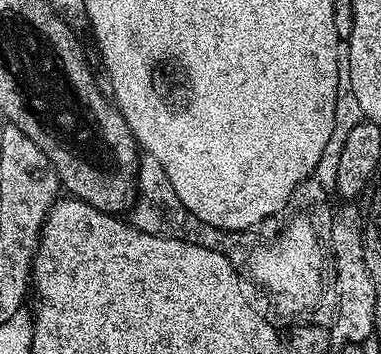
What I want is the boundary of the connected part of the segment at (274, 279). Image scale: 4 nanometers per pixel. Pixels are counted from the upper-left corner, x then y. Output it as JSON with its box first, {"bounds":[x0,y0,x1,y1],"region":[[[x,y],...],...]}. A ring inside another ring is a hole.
{"bounds":[129,154,333,307],"region":[[[144,154],[139,160],[135,203],[129,212],[129,222],[132,227],[150,235],[164,235],[166,239],[180,239],[205,249],[213,249],[224,255],[244,280],[252,279],[268,287],[277,298],[295,307],[315,307],[323,295],[323,270],[329,267],[333,219],[331,209],[324,200],[327,193],[318,182],[308,180],[306,189],[311,203],[297,212],[293,219],[272,217],[247,231],[226,231],[206,226],[193,218],[189,209],[181,205],[181,197],[177,197],[173,181],[169,181],[165,169],[161,169],[161,161]]]}

